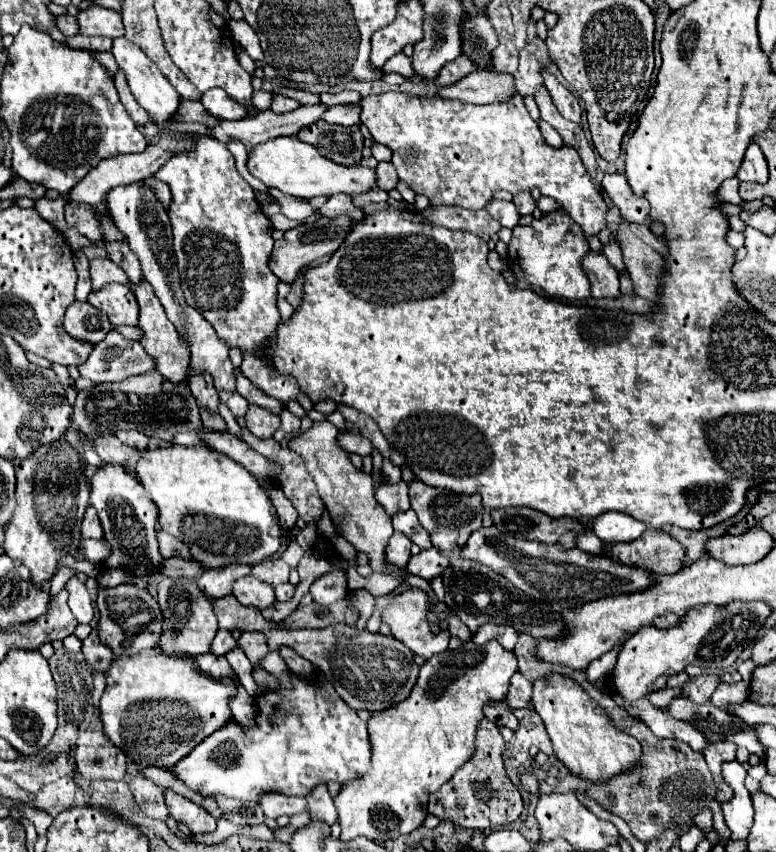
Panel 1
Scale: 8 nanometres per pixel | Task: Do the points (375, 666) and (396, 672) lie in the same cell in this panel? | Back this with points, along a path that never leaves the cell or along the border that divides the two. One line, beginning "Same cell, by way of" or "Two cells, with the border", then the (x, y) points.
Same cell, by way of (392, 674)

